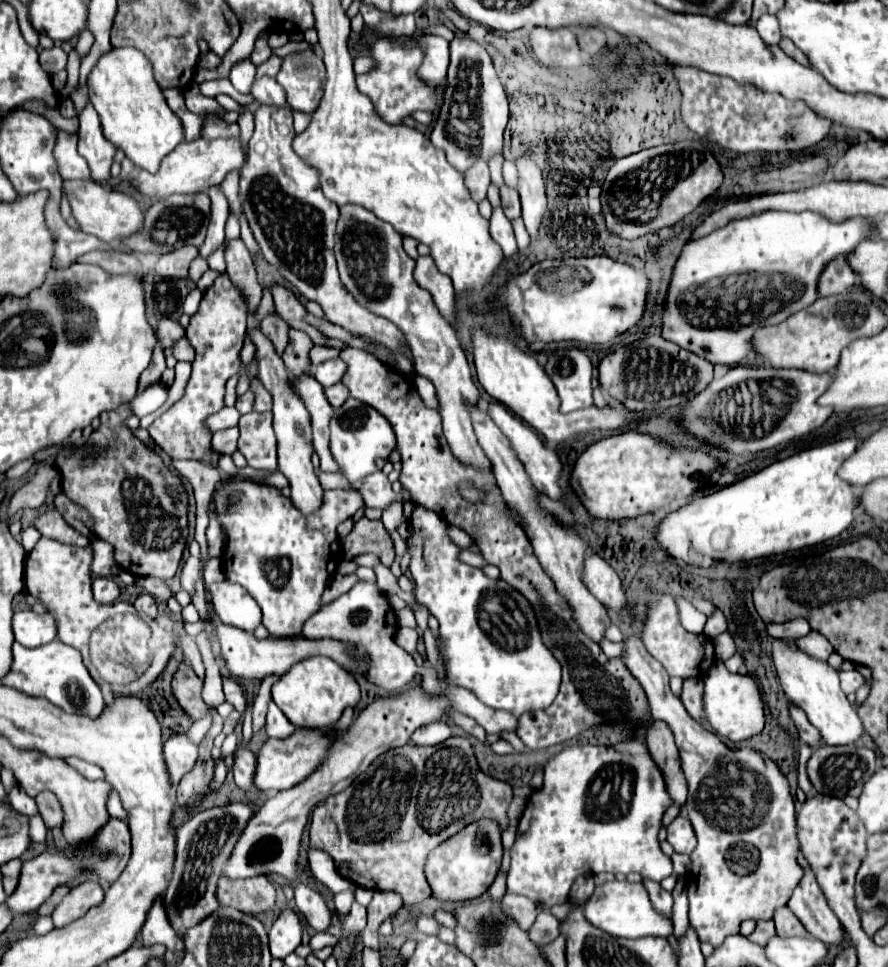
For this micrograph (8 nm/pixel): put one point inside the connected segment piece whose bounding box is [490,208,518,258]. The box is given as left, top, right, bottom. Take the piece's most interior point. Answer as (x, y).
(501, 230)

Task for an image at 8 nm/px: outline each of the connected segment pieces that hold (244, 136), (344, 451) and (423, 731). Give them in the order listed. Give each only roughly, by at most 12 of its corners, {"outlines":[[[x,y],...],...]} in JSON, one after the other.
{"outlines":[[[242,106],[240,141],[247,148],[254,133],[254,115]],[[348,398],[330,420],[330,452],[352,488],[396,446],[388,420]],[[448,720],[420,726],[412,734],[418,746],[448,740],[454,728]]]}

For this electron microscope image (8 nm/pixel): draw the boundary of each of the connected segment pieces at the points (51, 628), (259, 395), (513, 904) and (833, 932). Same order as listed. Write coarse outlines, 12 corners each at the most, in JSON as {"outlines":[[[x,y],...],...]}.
{"outlines":[[[16,612],[16,642],[44,646],[58,636],[50,612]],[[258,378],[250,382],[254,412],[272,410],[272,394]],[[504,894],[504,912],[528,930],[540,912],[526,898]],[[802,852],[788,908],[812,936],[842,944],[842,924]]]}

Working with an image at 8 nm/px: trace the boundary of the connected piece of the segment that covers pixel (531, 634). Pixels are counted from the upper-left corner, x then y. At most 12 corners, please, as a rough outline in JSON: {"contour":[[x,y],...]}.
{"contour":[[410,516],[416,600],[446,678],[520,718],[560,664],[526,598],[460,562],[448,526]]}

